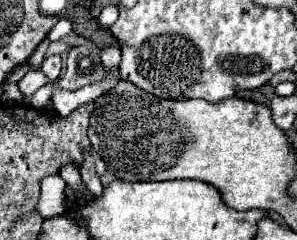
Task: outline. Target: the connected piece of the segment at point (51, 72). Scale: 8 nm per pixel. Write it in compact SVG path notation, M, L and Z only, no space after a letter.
M48 56L44 62L42 62L42 72L50 78L50 80L56 80L60 76L60 56Z

